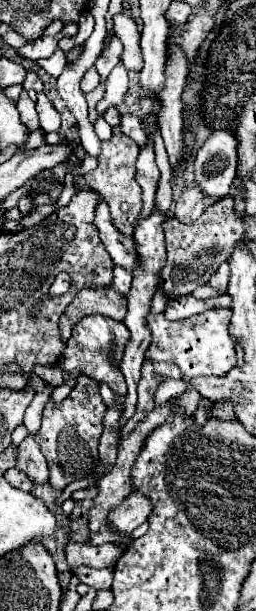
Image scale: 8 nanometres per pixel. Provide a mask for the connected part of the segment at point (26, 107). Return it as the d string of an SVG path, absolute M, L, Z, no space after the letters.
M21 91L21 99L17 103L17 109L21 113L21 123L27 125L29 133L35 131L39 127L39 119L37 119L37 109L35 109L35 103L29 99L27 91Z

